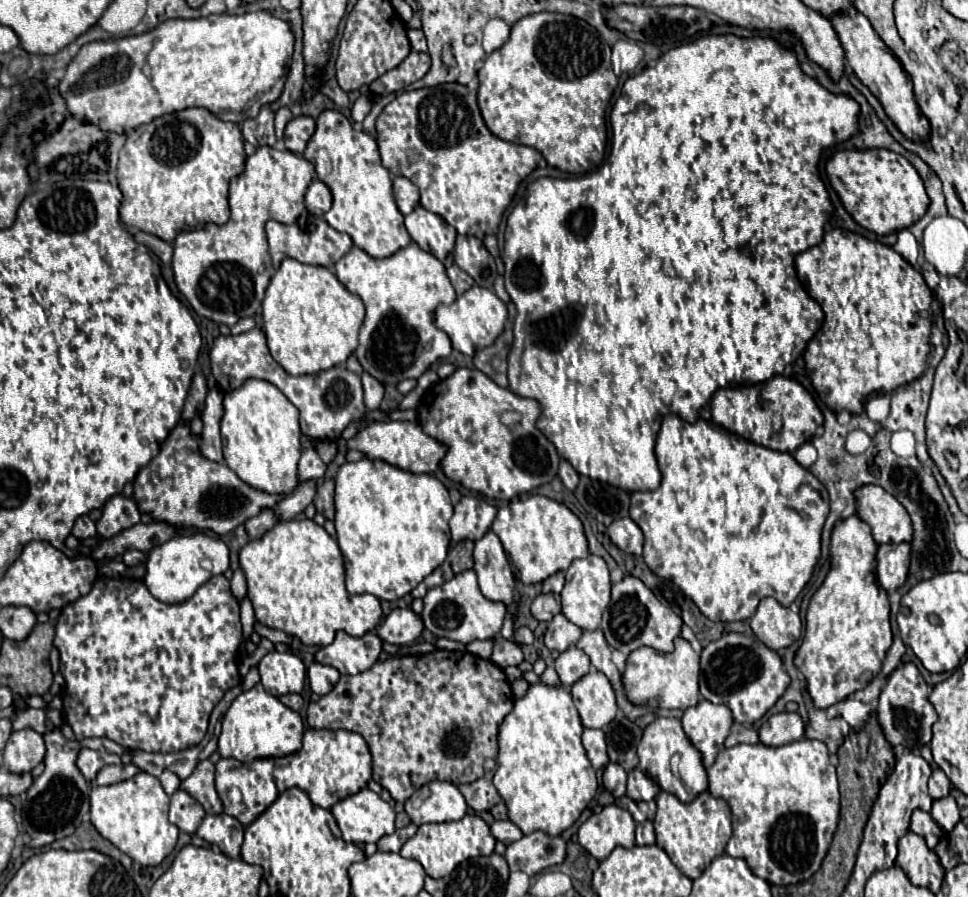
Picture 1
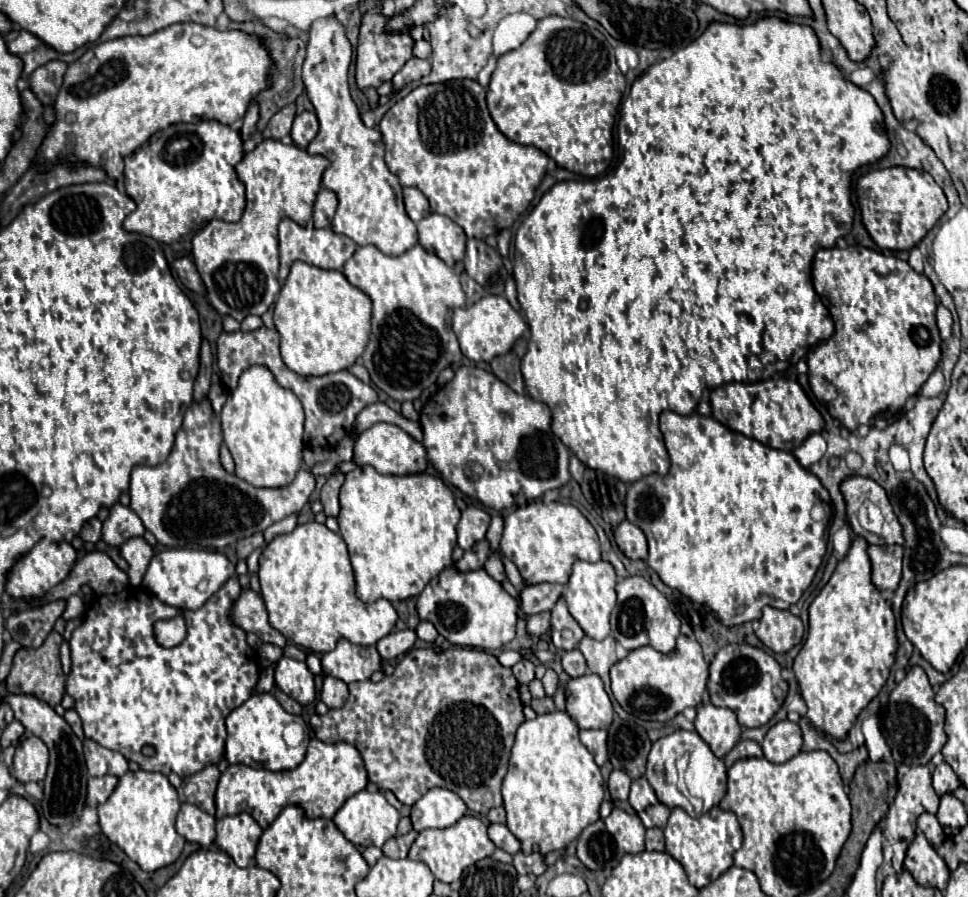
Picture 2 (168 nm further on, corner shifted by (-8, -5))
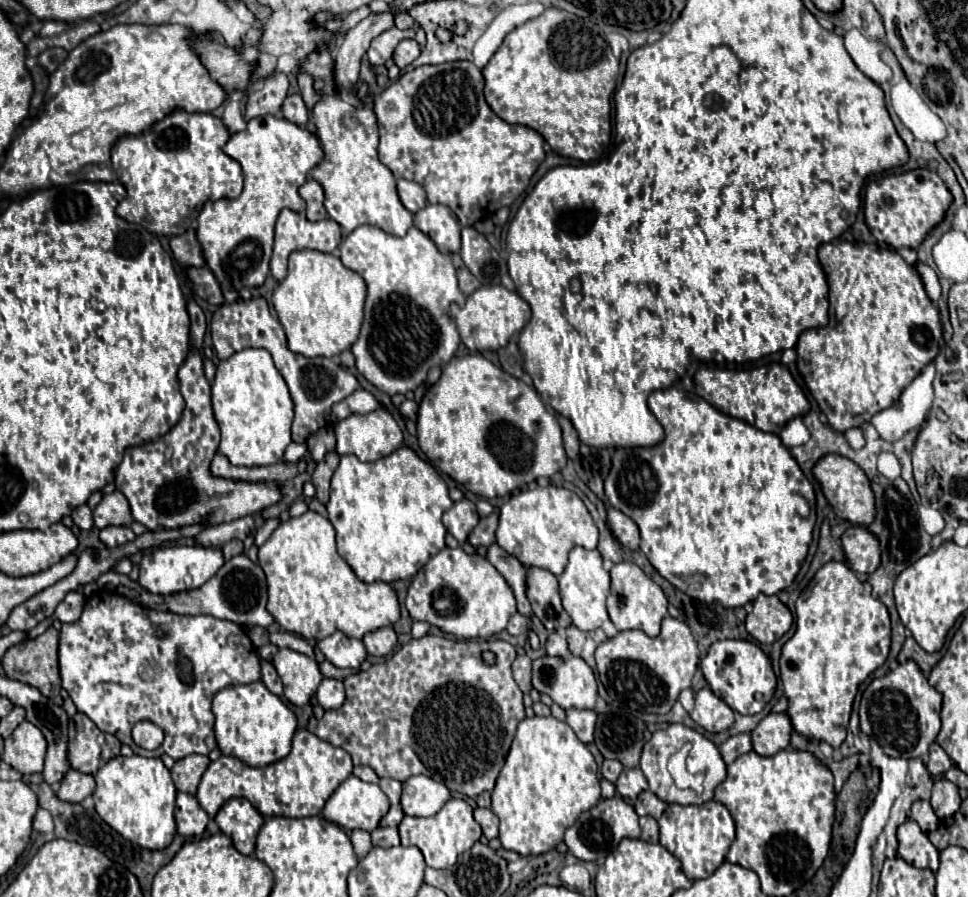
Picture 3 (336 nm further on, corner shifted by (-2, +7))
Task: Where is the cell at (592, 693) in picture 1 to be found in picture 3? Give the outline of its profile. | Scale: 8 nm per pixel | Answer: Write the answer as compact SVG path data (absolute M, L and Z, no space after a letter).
M543 656L533 660L533 686L541 694L549 694L553 702L557 702L563 710L579 708L579 710L595 710L599 692L597 692L597 680L593 670L587 666L585 660L571 656L571 658L553 658Z

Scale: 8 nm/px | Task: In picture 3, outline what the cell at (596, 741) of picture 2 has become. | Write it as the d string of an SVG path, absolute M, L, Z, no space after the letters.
M567 710L567 724L573 728L577 738L585 744L593 742L593 730L595 730L597 714L593 710Z

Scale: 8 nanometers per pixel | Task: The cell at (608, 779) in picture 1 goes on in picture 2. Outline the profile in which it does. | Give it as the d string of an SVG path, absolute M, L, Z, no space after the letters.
M613 770L607 780L607 788L609 788L613 800L627 800L629 788L631 788L631 778L623 770Z

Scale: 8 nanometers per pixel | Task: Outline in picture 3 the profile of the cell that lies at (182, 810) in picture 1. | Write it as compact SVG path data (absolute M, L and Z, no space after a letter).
M177 792L177 806L175 806L175 822L177 832L181 836L201 836L207 828L209 814L199 806L195 796L185 792Z

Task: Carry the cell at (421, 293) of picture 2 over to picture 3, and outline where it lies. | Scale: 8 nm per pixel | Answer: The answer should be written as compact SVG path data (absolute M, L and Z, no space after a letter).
M359 226L341 242L339 250L343 266L361 274L367 284L363 328L357 342L351 346L357 360L357 370L373 386L389 396L415 390L419 384L425 382L431 366L441 366L451 360L461 342L455 322L449 318L449 304L465 304L465 296L457 286L451 256L441 254L433 240L429 240L429 236L425 236L415 226L403 238L391 236L377 226Z

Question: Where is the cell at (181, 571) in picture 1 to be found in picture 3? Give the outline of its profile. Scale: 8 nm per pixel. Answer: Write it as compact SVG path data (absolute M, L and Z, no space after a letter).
M169 546L169 548L155 548L145 554L139 562L139 586L147 592L169 596L183 590L195 590L203 586L209 578L217 574L223 566L223 554L219 548L205 548L205 546Z

